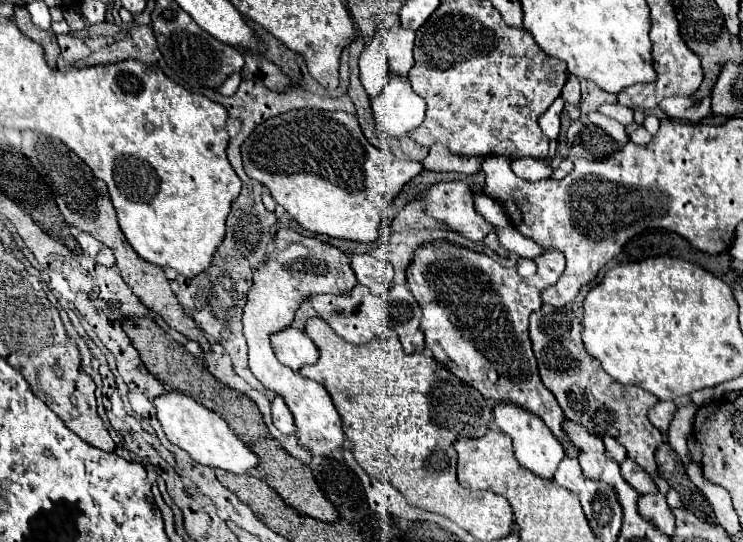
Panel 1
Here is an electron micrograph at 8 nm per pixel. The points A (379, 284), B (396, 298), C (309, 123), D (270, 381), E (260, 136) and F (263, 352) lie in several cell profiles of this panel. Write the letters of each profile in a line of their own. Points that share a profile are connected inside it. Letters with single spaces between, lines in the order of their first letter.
A
B
C E
D F

